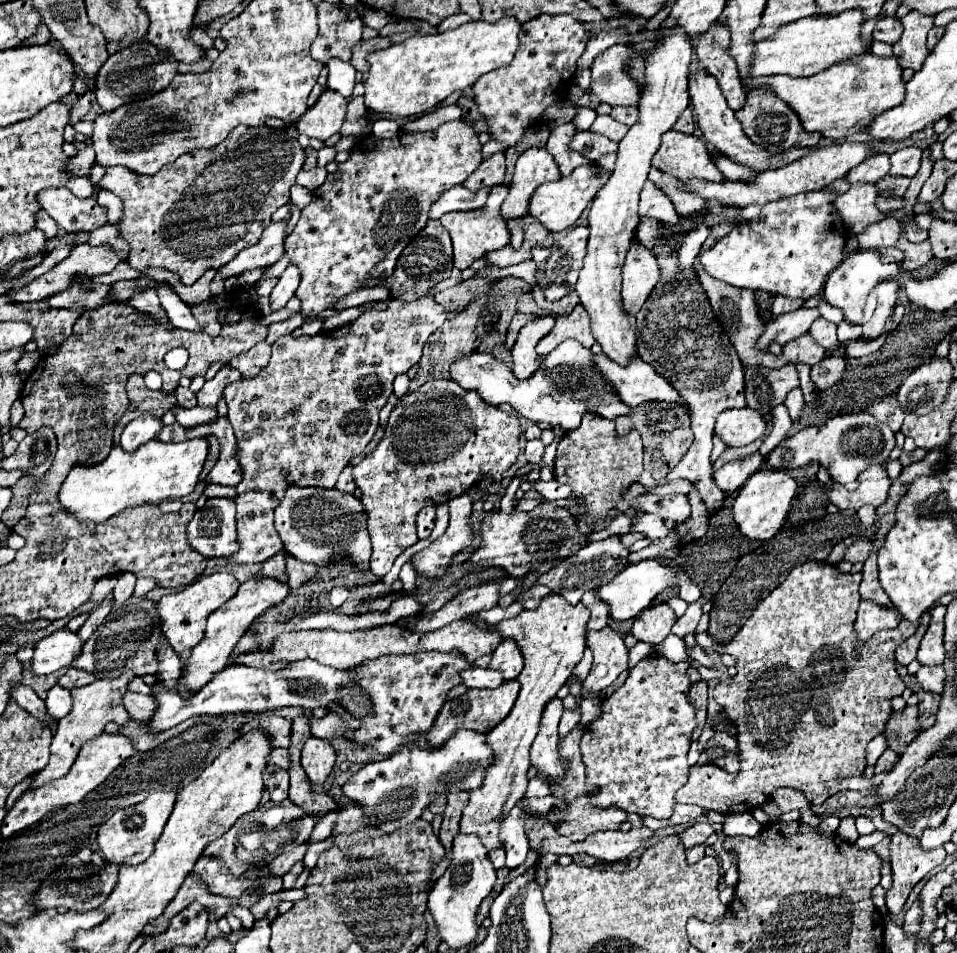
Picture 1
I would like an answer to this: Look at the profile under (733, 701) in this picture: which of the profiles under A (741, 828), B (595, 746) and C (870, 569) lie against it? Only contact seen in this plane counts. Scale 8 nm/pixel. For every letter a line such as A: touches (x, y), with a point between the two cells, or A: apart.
A: touches (738, 812)
B: touches (682, 785)
C: touches (859, 586)

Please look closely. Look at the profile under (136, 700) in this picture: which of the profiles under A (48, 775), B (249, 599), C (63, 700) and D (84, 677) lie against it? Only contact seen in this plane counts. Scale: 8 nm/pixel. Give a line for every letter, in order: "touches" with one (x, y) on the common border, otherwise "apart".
A: touches (122, 704)
B: touches (153, 700)
C: apart
D: apart

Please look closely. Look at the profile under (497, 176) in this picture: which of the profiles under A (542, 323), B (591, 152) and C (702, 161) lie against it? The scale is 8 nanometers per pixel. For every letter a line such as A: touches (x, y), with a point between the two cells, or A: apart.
A: apart
B: apart
C: apart

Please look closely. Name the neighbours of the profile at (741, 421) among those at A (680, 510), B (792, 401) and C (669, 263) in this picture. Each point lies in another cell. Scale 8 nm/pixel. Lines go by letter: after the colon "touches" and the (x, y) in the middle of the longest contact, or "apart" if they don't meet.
A: apart
B: apart
C: touches (722, 412)

